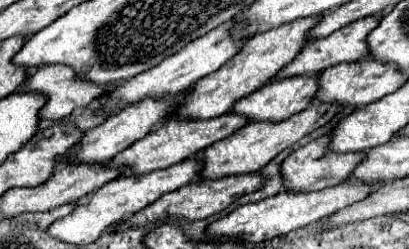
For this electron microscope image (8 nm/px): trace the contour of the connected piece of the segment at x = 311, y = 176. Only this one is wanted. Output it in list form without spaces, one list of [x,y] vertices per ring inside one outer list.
[[[322,136],[318,140],[312,140],[310,144],[294,150],[282,162],[280,176],[282,176],[284,190],[288,190],[288,192],[312,192],[312,190],[336,186],[336,184],[344,182],[364,158],[364,154],[332,154],[326,150],[326,146],[328,146],[328,136]]]

